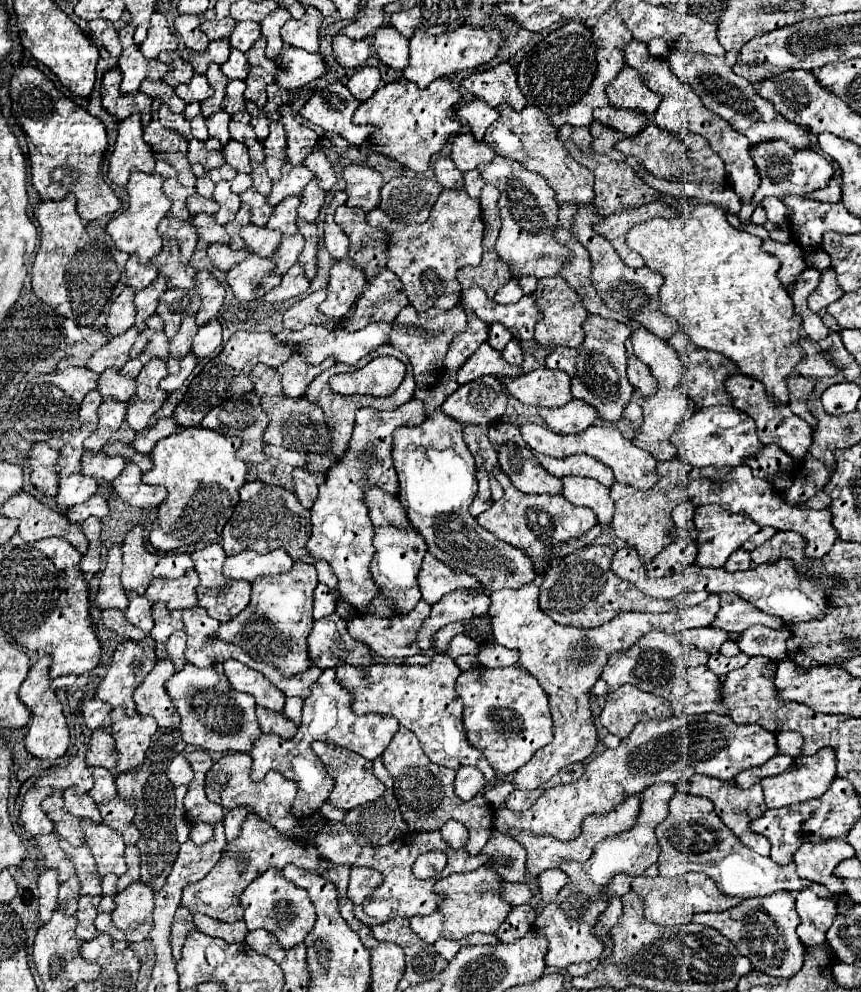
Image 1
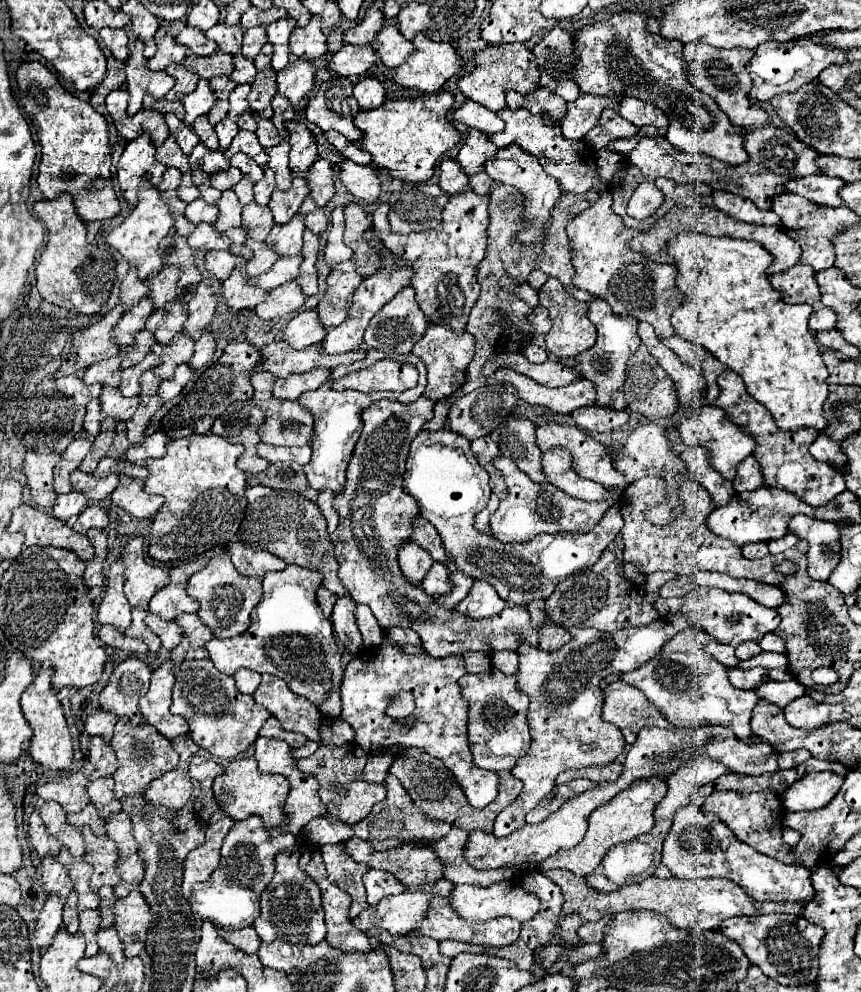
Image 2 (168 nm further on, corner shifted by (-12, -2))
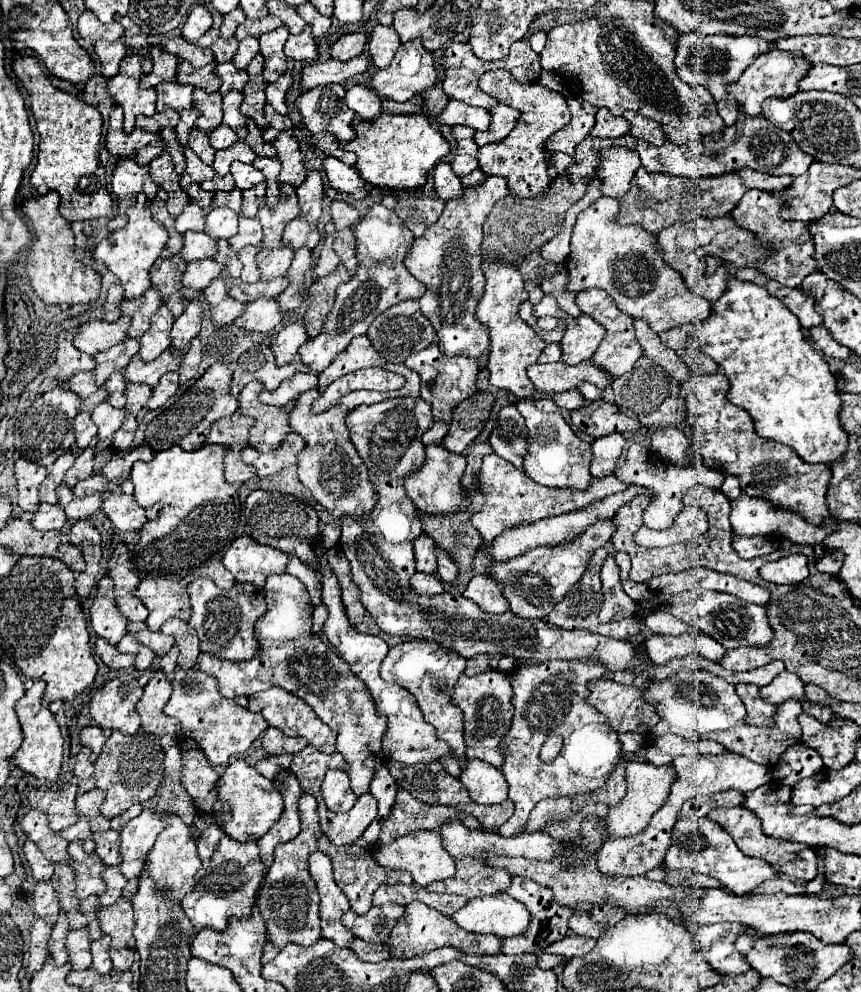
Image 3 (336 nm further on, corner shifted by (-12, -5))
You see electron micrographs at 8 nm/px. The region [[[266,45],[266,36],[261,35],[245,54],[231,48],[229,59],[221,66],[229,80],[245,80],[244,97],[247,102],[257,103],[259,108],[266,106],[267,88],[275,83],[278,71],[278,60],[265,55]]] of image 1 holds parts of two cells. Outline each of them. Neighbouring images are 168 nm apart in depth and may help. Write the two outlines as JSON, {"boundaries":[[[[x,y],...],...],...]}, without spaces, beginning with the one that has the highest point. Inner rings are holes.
{"boundaries":[[[[261,35],[245,53],[250,65],[250,72],[245,79],[244,97],[247,102],[257,103],[259,108],[266,106],[267,88],[275,83],[275,75],[278,71],[278,60],[270,59],[265,55],[266,45],[266,36]]],[[[231,48],[229,59],[222,64],[221,70],[229,80],[245,80],[250,72],[247,55],[238,49]]]]}

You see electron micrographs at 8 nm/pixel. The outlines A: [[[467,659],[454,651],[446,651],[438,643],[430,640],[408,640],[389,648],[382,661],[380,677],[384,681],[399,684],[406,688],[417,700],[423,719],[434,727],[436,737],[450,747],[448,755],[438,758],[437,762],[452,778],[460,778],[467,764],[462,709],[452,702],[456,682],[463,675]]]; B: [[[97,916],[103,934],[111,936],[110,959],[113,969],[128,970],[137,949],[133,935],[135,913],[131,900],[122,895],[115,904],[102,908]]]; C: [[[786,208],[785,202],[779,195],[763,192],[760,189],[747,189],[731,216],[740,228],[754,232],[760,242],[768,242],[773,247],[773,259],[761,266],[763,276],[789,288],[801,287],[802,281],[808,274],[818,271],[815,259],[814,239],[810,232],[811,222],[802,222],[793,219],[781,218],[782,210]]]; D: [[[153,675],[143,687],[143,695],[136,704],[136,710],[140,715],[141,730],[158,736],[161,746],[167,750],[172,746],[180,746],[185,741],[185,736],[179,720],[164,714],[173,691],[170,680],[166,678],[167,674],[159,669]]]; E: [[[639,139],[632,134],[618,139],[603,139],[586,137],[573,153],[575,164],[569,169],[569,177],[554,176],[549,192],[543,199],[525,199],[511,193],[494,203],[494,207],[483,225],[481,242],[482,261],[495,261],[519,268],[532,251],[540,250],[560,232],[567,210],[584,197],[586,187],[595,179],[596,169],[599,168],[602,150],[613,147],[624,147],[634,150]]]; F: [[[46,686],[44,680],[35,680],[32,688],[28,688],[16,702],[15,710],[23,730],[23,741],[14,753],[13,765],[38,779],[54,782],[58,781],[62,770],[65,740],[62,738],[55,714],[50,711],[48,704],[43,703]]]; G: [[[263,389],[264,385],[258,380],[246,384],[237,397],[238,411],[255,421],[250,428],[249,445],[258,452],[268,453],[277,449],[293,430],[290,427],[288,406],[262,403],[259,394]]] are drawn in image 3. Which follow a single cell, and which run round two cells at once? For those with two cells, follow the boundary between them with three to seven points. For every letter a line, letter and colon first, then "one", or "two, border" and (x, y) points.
A: one
B: one
C: one
D: one
E: one
F: one
G: one

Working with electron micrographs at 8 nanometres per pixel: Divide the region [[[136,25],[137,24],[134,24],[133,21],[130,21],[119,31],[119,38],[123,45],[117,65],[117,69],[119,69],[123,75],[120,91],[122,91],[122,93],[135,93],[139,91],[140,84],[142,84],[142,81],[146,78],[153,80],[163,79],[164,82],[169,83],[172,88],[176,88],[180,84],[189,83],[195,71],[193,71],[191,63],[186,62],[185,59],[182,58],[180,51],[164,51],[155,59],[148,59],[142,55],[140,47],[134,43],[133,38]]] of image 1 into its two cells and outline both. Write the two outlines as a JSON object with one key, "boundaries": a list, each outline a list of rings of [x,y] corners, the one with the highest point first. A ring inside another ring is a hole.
{"boundaries":[[[[130,21],[119,31],[119,38],[123,48],[117,69],[119,69],[123,75],[120,84],[120,91],[122,91],[122,93],[135,93],[139,91],[140,84],[142,84],[144,79],[163,79],[170,69],[172,69],[170,65],[159,61],[158,58],[148,59],[142,55],[140,47],[134,43],[133,38],[136,25],[133,21]]],[[[180,51],[161,52],[161,55],[158,55],[158,59],[172,67],[163,78],[164,82],[169,83],[170,87],[176,88],[178,85],[189,83],[192,80],[195,71],[193,71],[191,63],[182,58]]]]}

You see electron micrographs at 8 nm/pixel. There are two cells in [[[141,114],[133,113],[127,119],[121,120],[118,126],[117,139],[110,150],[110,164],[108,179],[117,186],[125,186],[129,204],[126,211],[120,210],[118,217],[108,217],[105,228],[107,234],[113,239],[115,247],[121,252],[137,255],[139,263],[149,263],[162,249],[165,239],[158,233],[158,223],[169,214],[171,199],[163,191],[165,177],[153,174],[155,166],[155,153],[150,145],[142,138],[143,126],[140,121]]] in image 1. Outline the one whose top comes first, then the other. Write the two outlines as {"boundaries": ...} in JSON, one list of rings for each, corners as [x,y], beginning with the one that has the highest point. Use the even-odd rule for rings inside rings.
{"boundaries":[[[[133,113],[127,119],[121,120],[118,126],[117,139],[110,150],[108,179],[117,186],[128,184],[132,170],[153,173],[155,153],[142,138],[143,126],[141,114]]],[[[132,170],[125,185],[129,204],[126,211],[120,210],[118,217],[108,217],[105,228],[107,234],[113,239],[115,247],[121,252],[137,255],[139,263],[149,263],[162,249],[165,239],[158,233],[158,223],[169,214],[171,199],[167,198],[163,191],[165,177],[153,173],[144,173],[140,170]]]]}

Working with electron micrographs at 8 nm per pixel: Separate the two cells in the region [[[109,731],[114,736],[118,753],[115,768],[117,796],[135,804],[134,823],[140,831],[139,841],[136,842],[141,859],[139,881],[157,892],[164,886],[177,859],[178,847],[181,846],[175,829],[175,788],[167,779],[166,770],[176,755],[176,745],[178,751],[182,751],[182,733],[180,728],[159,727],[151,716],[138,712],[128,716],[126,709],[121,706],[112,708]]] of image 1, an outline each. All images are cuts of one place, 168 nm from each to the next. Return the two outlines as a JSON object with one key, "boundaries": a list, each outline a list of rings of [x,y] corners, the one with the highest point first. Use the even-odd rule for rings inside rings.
{"boundaries":[[[[113,707],[111,712],[111,726],[109,731],[114,736],[115,747],[118,753],[116,774],[121,774],[126,771],[134,770],[142,764],[146,752],[148,752],[149,745],[154,736],[154,733],[159,729],[159,725],[151,716],[145,716],[136,712],[134,716],[128,716],[124,707]]],[[[159,727],[152,736],[142,764],[134,770],[115,776],[117,796],[129,799],[135,804],[134,823],[140,831],[139,841],[136,842],[141,859],[139,881],[146,883],[154,892],[160,891],[160,888],[164,886],[177,859],[178,847],[181,846],[181,843],[177,841],[175,829],[175,788],[166,775],[169,763],[176,755],[176,745],[178,745],[178,751],[182,751],[180,741],[182,741],[180,728]]]]}

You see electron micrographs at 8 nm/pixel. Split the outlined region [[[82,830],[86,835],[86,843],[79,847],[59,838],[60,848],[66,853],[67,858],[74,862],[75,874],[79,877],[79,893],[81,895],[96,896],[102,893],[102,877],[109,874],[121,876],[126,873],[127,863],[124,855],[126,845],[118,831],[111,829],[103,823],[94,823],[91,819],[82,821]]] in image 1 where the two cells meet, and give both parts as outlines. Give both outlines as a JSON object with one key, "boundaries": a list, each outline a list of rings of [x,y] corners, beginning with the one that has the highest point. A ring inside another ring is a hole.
{"boundaries":[[[[91,819],[82,821],[87,847],[95,859],[101,877],[109,874],[121,876],[126,873],[127,863],[124,855],[126,845],[118,831]]],[[[59,838],[60,848],[67,858],[74,862],[75,874],[79,877],[79,893],[81,895],[96,896],[102,893],[102,877],[98,873],[96,862],[87,843],[79,847]]]]}

